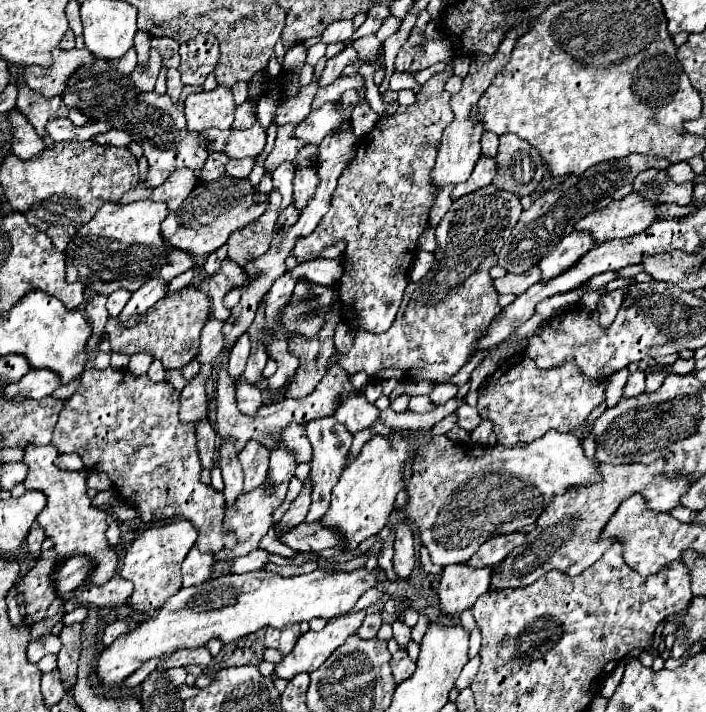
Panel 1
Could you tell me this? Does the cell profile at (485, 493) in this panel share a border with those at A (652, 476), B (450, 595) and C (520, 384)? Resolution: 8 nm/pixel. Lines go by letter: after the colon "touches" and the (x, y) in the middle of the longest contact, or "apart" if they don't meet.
A: touches (569, 486)
B: touches (454, 563)
C: touches (534, 439)

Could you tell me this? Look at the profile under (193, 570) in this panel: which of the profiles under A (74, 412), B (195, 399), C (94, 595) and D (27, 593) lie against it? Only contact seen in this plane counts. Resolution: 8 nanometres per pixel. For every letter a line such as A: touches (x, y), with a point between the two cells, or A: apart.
A: touches (204, 552)
B: apart
C: apart
D: apart

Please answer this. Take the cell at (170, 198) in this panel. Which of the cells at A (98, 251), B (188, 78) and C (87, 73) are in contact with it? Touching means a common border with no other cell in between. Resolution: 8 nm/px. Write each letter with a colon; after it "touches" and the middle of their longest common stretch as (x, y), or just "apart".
A: touches (161, 201)
B: apart
C: touches (174, 171)

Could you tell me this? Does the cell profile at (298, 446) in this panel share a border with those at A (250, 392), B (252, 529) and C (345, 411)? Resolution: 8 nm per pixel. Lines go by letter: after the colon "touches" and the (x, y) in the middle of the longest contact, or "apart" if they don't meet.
A: apart
B: touches (292, 452)
C: apart

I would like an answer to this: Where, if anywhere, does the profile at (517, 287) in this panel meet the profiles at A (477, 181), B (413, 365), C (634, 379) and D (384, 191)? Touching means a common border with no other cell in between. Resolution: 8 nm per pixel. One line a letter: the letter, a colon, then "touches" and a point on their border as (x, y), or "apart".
A: apart
B: touches (495, 288)
C: apart
D: apart

